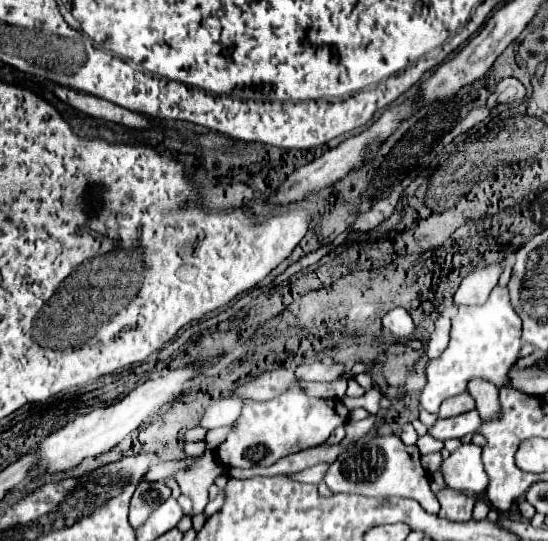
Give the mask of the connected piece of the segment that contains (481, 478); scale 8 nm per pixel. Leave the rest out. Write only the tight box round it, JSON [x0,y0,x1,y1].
[440,443,488,491]

